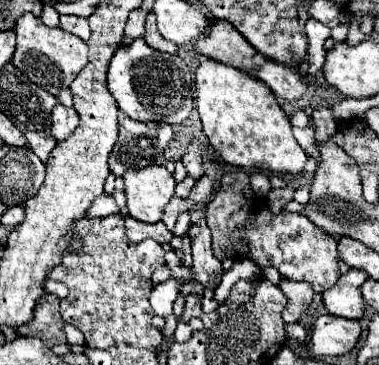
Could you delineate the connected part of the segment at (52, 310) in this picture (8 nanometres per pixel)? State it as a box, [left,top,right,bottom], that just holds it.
[18,295,66,347]

